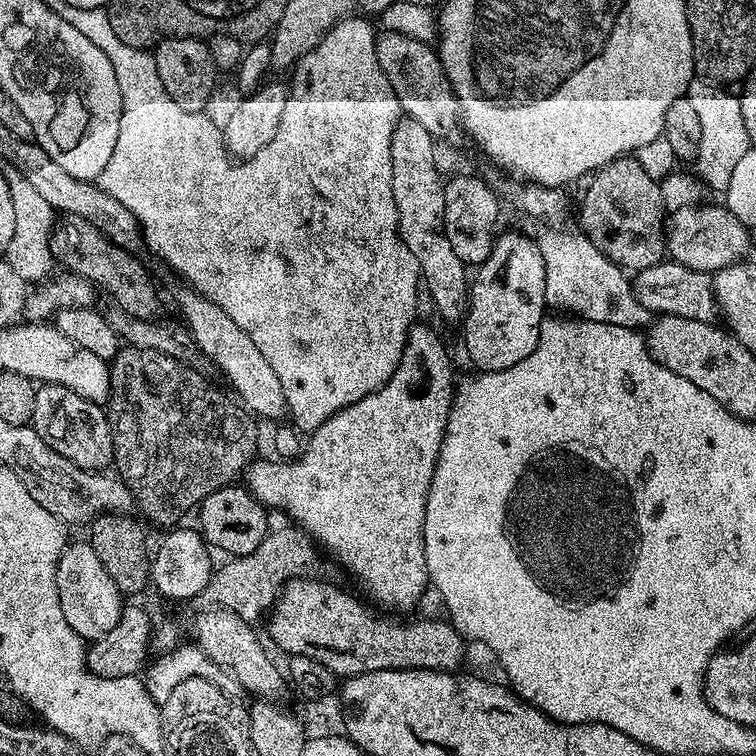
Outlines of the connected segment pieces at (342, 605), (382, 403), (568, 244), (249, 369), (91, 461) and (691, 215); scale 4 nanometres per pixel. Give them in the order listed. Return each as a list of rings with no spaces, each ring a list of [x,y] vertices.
[[[320,578],[290,580],[276,597],[276,602],[282,602],[282,608],[294,610],[294,622],[302,622],[306,658],[322,662],[337,678],[395,668],[429,668],[435,672],[459,669],[466,640],[447,619],[408,620],[403,624],[400,621],[403,619],[381,614],[360,600],[355,600],[348,592],[339,592],[332,584],[323,584]]]
[[[421,322],[413,323],[412,327],[408,329],[408,343],[404,345],[404,353],[391,378],[378,390],[366,394],[358,402],[354,402],[350,406],[338,410],[338,414],[326,418],[326,422],[322,422],[322,426],[315,428],[307,437],[308,445],[305,446],[304,453],[301,454],[300,460],[288,460],[285,464],[279,464],[278,461],[272,460],[272,458],[257,459],[255,462],[249,464],[246,469],[246,480],[248,476],[246,487],[261,504],[272,510],[281,508],[282,511],[289,512],[289,514],[296,519],[293,521],[295,521],[299,527],[303,528],[325,553],[328,551],[342,567],[348,568],[349,574],[364,587],[365,594],[363,593],[363,595],[367,597],[373,605],[381,604],[381,606],[376,606],[392,614],[408,614],[400,612],[410,611],[411,608],[423,598],[424,591],[429,591],[430,588],[428,571],[426,570],[426,554],[424,553],[426,498],[428,497],[430,482],[432,481],[432,475],[434,474],[436,463],[438,462],[438,454],[442,446],[442,438],[446,430],[448,415],[452,409],[452,397],[454,395],[452,360],[448,357],[448,348],[440,341],[439,334],[436,333],[430,325],[420,323]]]
[[[575,231],[544,232],[538,236],[542,262],[546,262],[545,305],[549,309],[557,308],[560,311],[557,313],[571,314],[581,320],[647,329],[654,316],[646,306],[642,306],[642,302],[638,302],[629,273],[606,258],[606,254],[602,254],[602,250],[598,250],[583,231]]]
[[[184,288],[178,296],[178,306],[184,317],[183,321],[192,335],[197,351],[208,359],[212,360],[217,368],[226,376],[231,386],[234,388],[233,393],[237,399],[247,408],[249,412],[261,419],[277,420],[276,418],[284,416],[287,408],[285,406],[285,395],[282,394],[281,379],[278,378],[276,370],[271,369],[270,362],[266,361],[262,352],[258,350],[250,339],[250,334],[244,330],[232,318],[230,314],[222,310],[216,303],[210,303],[205,296],[201,295],[195,289]]]
[[[40,384],[36,390],[34,414],[31,427],[58,454],[62,454],[70,462],[80,468],[104,470],[113,463],[112,428],[108,425],[105,409],[94,402],[86,402],[74,390],[66,390],[66,386],[57,384]]]
[[[704,202],[697,207],[680,209],[666,220],[666,252],[677,264],[690,270],[715,274],[726,266],[739,264],[750,251],[750,231],[727,206]]]

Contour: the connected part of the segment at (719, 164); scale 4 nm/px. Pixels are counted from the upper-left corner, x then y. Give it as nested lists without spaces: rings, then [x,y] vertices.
[[[694,78],[688,84],[686,93],[686,99],[693,103],[698,119],[701,120],[702,129],[699,152],[692,162],[693,171],[711,191],[713,189],[720,194],[728,190],[736,163],[752,148],[740,99],[736,94],[732,95],[722,88],[725,87],[706,78]]]

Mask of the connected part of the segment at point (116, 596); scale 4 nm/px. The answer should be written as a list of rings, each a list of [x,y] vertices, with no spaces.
[[[91,543],[68,544],[58,562],[57,588],[66,621],[86,642],[101,640],[107,632],[114,630],[114,626],[118,626],[122,594],[118,586],[114,586],[114,578],[106,574],[106,566],[102,566],[98,554],[94,554]]]

